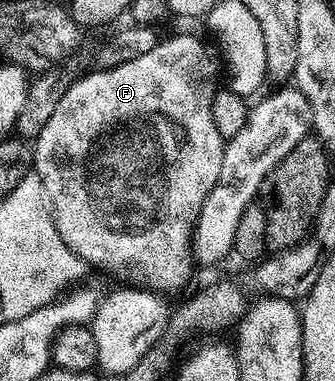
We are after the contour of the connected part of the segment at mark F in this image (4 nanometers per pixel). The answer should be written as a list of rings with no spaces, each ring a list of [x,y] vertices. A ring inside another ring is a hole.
[[[173,36],[170,40],[162,39],[153,50],[147,51],[147,54],[142,54],[139,58],[132,58],[129,62],[123,62],[113,68],[98,67],[95,72],[86,71],[80,80],[69,87],[67,94],[59,98],[55,114],[51,114],[47,126],[43,126],[33,144],[33,166],[39,188],[49,201],[55,230],[59,230],[59,238],[63,238],[63,242],[67,242],[69,249],[80,260],[84,260],[86,265],[98,264],[101,268],[121,268],[124,264],[130,264],[131,267],[138,268],[145,275],[144,283],[162,294],[170,294],[169,292],[175,291],[176,288],[183,287],[193,276],[193,266],[189,262],[187,252],[191,250],[191,241],[195,236],[203,202],[207,194],[211,194],[211,190],[219,184],[219,170],[223,170],[225,140],[219,134],[219,130],[215,130],[215,121],[211,118],[211,102],[219,91],[219,60],[214,49],[210,48],[197,36]]]

